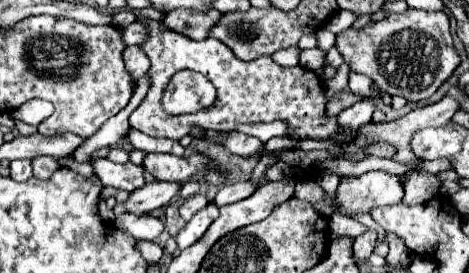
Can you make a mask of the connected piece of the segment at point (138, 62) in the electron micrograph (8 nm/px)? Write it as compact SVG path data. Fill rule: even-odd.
M128 46L128 48L124 50L124 64L126 64L126 70L128 70L136 80L142 78L142 76L148 72L148 68L150 68L150 60L148 60L148 56L142 52L140 46Z

